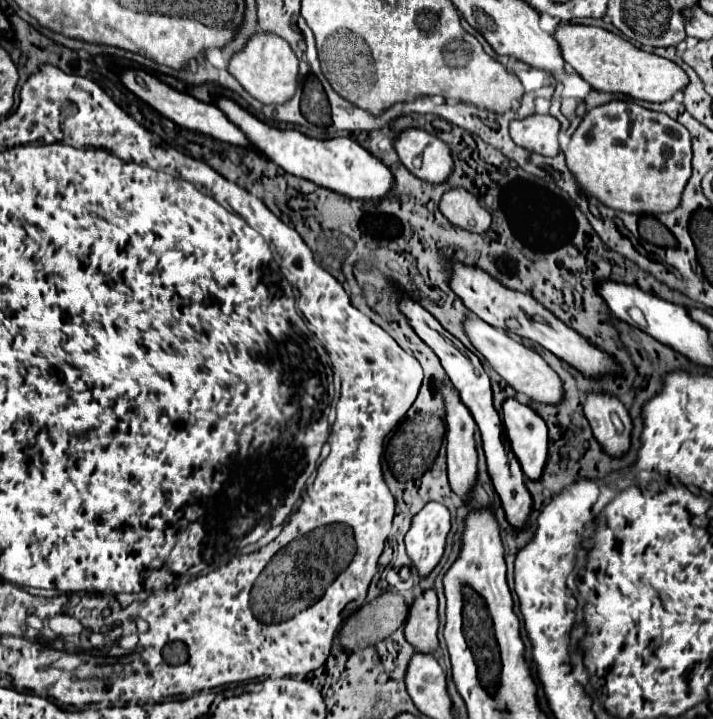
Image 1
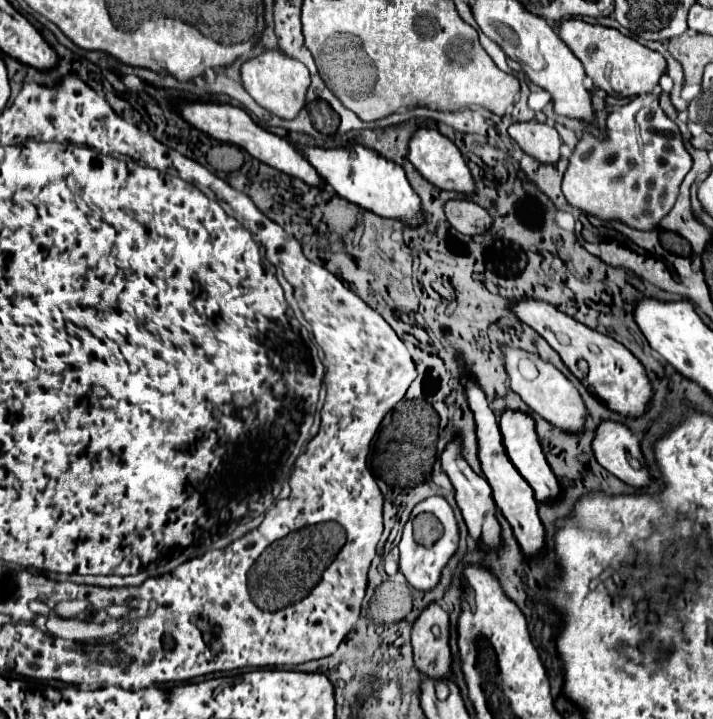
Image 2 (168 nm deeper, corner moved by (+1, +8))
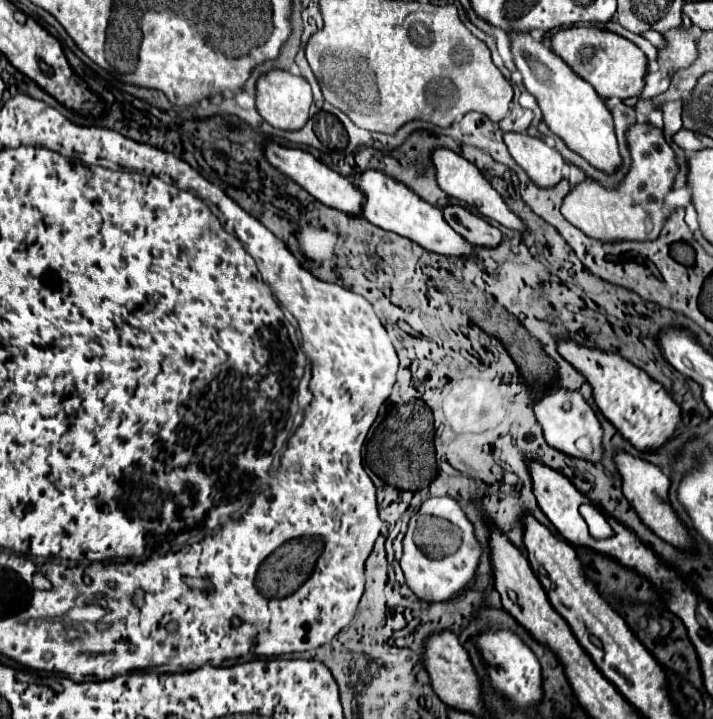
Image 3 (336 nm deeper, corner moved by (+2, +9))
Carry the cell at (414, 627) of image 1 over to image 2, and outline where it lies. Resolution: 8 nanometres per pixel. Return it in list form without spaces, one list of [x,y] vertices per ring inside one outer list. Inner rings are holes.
[[[430,603],[412,625],[414,663],[422,675],[448,677],[452,663],[448,637],[448,613],[438,603]],[[434,627],[438,627],[438,635],[434,635]]]

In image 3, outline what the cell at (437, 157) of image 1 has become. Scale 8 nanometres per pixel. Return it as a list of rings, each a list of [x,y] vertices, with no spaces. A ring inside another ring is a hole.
[[[437,148],[433,154],[431,154],[431,160],[435,164],[435,170],[437,170],[437,184],[441,190],[445,190],[449,196],[453,198],[459,198],[463,202],[467,202],[469,206],[475,206],[479,208],[479,212],[499,224],[503,224],[505,228],[511,228],[515,232],[525,232],[527,226],[525,222],[505,204],[505,200],[501,198],[501,194],[489,184],[489,180],[479,172],[479,168],[475,164],[471,164],[469,160],[465,160],[463,156],[455,154],[453,150],[447,150],[447,148]]]

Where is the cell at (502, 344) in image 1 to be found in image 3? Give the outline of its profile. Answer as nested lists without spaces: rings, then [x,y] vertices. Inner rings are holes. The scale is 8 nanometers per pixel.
[[[553,388],[553,390],[545,392],[543,396],[539,396],[539,400],[535,404],[535,416],[537,416],[537,422],[543,428],[547,444],[551,448],[555,448],[555,450],[559,450],[567,456],[573,456],[573,458],[583,458],[583,460],[589,460],[589,462],[601,462],[601,458],[603,458],[603,446],[601,446],[603,430],[601,430],[601,424],[599,424],[595,412],[593,412],[593,408],[583,400],[581,394],[565,390],[565,388]],[[581,436],[591,436],[591,446],[593,446],[591,456],[583,456],[575,448],[575,440],[581,438]]]

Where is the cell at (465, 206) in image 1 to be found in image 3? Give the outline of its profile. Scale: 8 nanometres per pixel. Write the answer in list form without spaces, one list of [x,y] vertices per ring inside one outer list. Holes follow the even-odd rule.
[[[447,206],[443,210],[445,220],[449,222],[449,226],[459,232],[467,242],[471,242],[473,246],[499,246],[503,242],[503,234],[499,228],[491,226],[489,222],[485,222],[483,218],[471,214],[469,210],[461,208],[461,206]]]

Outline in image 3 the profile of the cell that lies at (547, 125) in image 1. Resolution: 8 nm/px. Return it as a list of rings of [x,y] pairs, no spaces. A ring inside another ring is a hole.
[[[507,132],[505,144],[509,148],[511,158],[527,172],[535,186],[553,188],[557,186],[557,182],[561,182],[561,170],[565,166],[565,160],[555,148],[547,146],[539,138],[527,136],[525,132]]]

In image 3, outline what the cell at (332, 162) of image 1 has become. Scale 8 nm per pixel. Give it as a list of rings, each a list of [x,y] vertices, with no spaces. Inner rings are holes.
[[[367,170],[363,174],[353,176],[353,182],[365,192],[365,204],[363,204],[363,216],[389,232],[395,232],[399,236],[405,236],[413,242],[417,242],[421,248],[441,254],[441,256],[459,256],[459,258],[469,258],[473,256],[473,246],[457,234],[443,218],[443,212],[425,200],[421,200],[415,192],[411,192],[407,186],[401,186],[401,182],[389,178],[383,172],[377,170]]]

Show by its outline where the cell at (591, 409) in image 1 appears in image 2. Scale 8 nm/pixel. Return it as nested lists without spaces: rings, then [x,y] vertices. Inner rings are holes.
[[[600,421],[596,427],[596,437],[592,441],[592,451],[596,461],[632,487],[644,487],[650,481],[648,469],[634,469],[630,457],[644,463],[640,453],[638,437],[620,421]]]

